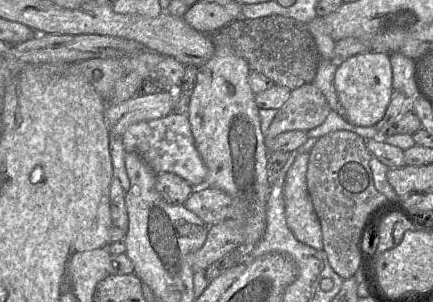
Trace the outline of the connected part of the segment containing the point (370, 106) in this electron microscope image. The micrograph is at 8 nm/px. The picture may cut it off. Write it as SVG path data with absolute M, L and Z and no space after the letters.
M363 52L348 58L337 67L334 75L334 86L339 101L345 110L345 118L355 126L374 126L384 117L393 93L390 54L384 52Z

